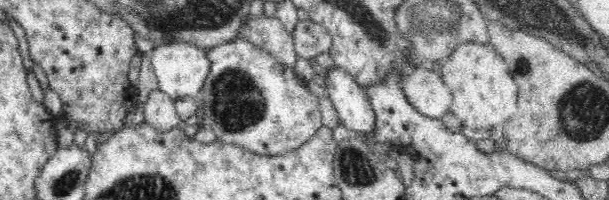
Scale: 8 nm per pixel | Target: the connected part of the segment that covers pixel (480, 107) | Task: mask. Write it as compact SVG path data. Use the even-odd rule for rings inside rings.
M462 44L451 52L442 62L440 74L442 81L451 91L450 112L461 120L463 126L474 129L490 129L500 122L506 122L518 112L516 98L517 84L510 75L504 58L491 44Z

